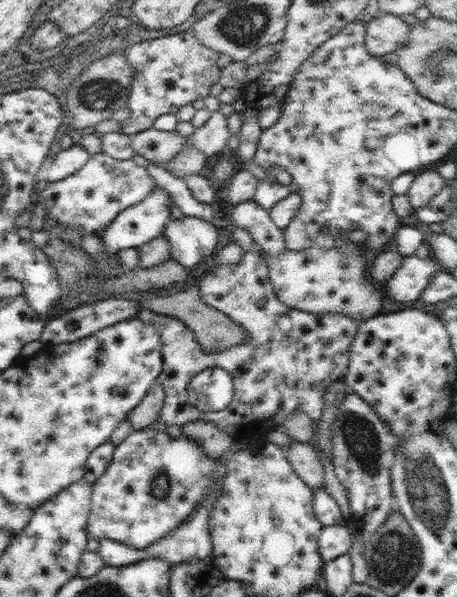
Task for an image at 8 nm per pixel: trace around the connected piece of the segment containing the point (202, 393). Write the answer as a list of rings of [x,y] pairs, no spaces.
[[[222,368],[203,369],[189,382],[187,396],[202,413],[223,411],[233,398],[233,378]]]

